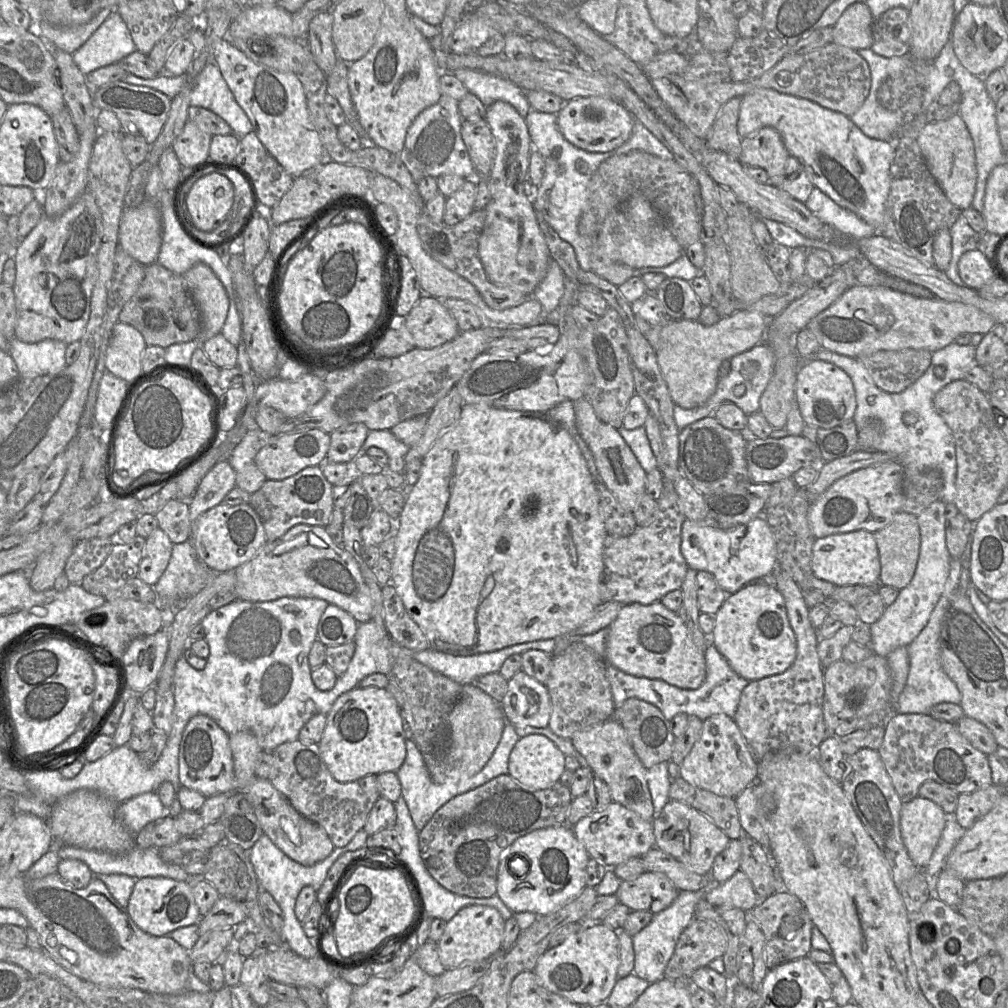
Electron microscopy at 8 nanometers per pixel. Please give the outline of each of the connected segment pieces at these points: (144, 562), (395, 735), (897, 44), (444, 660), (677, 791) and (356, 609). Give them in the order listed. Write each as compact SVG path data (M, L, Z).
M156 528L147 538L144 553L139 564L138 577L154 586L168 566L173 543L168 535Z
M356 687L335 701L327 714L327 723L318 746L333 778L338 782L348 783L368 775L396 772L406 758L406 741L401 709L394 697L385 688Z
M895 7L874 20L870 48L886 58L901 57L909 55L910 39L909 10Z
M542 639L515 644L495 650L473 655L452 655L433 649L412 652L412 657L432 670L464 685L472 684L479 676L497 673L504 661L513 654L522 654L531 649L542 650L554 654L556 639Z
M677 777L671 782L669 800L684 802L695 808L712 820L730 839L739 839L742 835L735 798L716 795Z
M293 526L280 538L267 541L252 559L235 568L234 572L237 599L264 602L282 597L319 598L347 611L358 624L371 620L370 590L357 562L333 542L323 526Z

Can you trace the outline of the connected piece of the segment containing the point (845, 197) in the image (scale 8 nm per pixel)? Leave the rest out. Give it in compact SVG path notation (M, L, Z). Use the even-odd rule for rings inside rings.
M758 88L741 97L741 105L740 105L739 116L737 121L737 132L740 138L745 138L745 137L753 135L754 133L756 133L759 129L763 127L772 127L780 134L789 155L792 157L796 157L803 164L808 174L808 177L814 187L820 189L823 193L825 193L828 197L830 197L839 206L855 213L862 220L872 225L876 229L876 232L879 231L884 221L888 196L890 192L891 165L895 155L895 144L894 144L895 141L883 141L883 140L870 138L866 136L852 122L850 117L842 113L826 109L810 100L799 98L792 95L782 94L772 89Z

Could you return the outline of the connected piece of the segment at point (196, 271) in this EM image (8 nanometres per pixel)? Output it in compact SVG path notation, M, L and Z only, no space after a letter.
M197 263L182 275L201 314L201 337L196 339L201 343L221 332L229 299L221 281L208 265Z

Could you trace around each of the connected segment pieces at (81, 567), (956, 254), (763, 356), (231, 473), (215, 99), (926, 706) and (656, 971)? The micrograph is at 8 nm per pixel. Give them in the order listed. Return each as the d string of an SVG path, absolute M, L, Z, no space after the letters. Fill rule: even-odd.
M109 537L77 540L64 568L69 582L81 584L86 575L103 564L114 543L115 538Z
M960 215L950 228L950 235L952 256L944 273L953 283L963 286L964 283L958 272L958 261L965 252L977 249L980 234L968 224L963 215Z
M761 342L747 351L735 355L729 361L731 364L730 373L725 377L719 378L715 393L704 404L692 409L674 405L673 415L679 431L701 418L713 415L715 410L725 402L734 403L747 416L759 411L761 395L773 375L775 365L774 351L768 344ZM737 385L745 386L745 393L740 397L735 396L733 393L733 388Z
M227 460L218 462L201 480L194 495L189 500L189 519L194 524L197 518L210 508L222 503L230 490L236 487L236 472Z
M209 61L196 77L189 97L189 106L208 109L224 119L232 133L242 138L253 131L245 111L235 100L218 66Z
M952 559L944 590L930 615L928 623L919 635L907 646L910 665L909 672L904 688L895 700L893 713L928 714L929 710L939 703L960 704L960 692L956 684L946 675L941 666L939 637L941 622L951 602L951 596L959 591L961 570L961 561Z
M679 891L673 903L663 911L654 914L651 922L632 937L635 953L633 974L650 984L664 978L665 969L670 961L682 932L695 919L695 907L705 891Z

